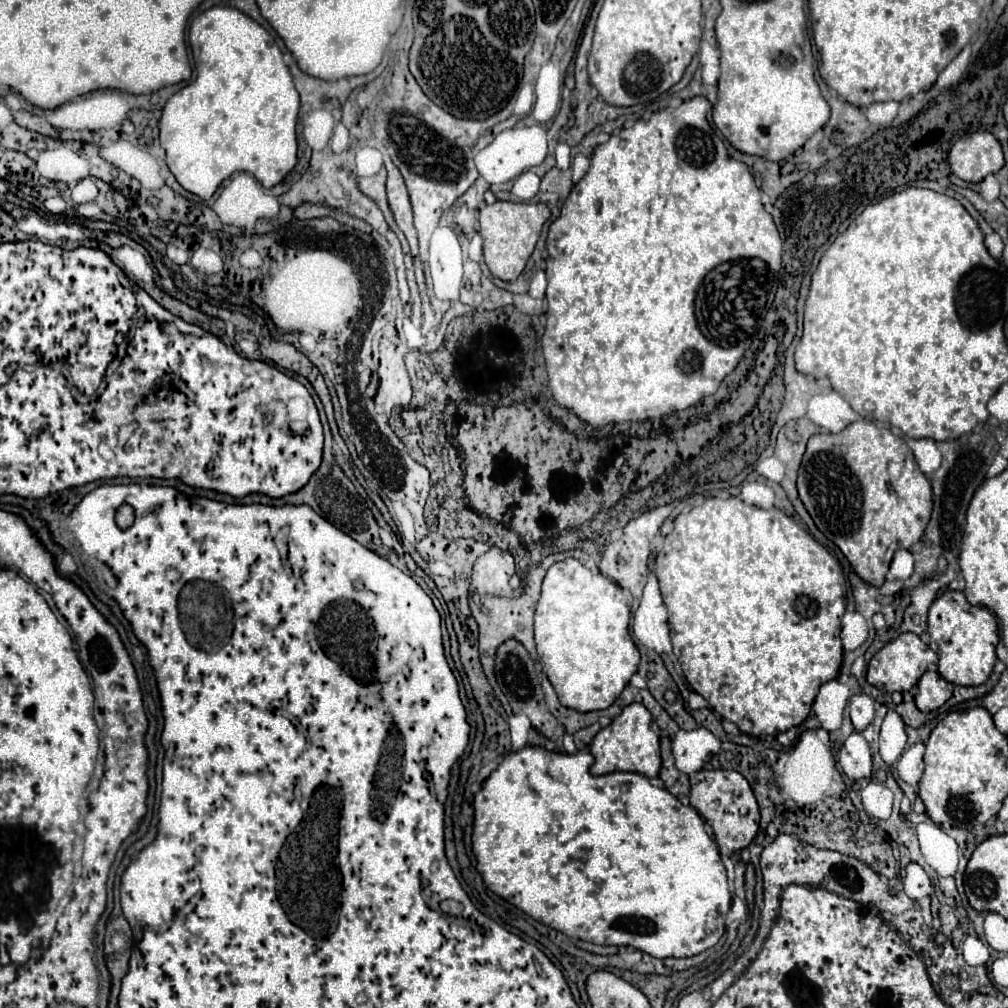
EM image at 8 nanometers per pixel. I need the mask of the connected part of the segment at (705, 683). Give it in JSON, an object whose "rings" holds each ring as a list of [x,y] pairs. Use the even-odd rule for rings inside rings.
{"rings":[[[714,496],[714,498],[706,498],[704,504],[694,506],[690,512],[682,512],[676,516],[674,532],[666,538],[664,550],[656,556],[654,574],[660,582],[660,592],[668,608],[668,624],[670,624],[674,656],[678,658],[682,674],[686,676],[694,692],[702,694],[706,702],[710,704],[710,708],[722,716],[722,720],[736,724],[740,732],[752,734],[752,736],[764,736],[764,734],[776,736],[804,722],[804,718],[810,714],[818,688],[824,682],[838,676],[840,662],[842,662],[840,618],[846,610],[846,596],[844,596],[846,580],[844,580],[840,564],[828,554],[826,548],[822,548],[802,526],[798,526],[792,518],[788,518],[778,508],[762,510],[758,506],[744,504],[738,496],[728,496],[728,498]]]}

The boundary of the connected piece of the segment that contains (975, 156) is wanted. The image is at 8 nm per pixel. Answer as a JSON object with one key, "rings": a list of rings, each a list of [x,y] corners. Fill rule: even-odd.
{"rings":[[[974,132],[962,136],[954,146],[950,148],[948,162],[952,172],[964,180],[964,182],[982,182],[988,174],[996,174],[1004,166],[1004,154],[1000,142],[990,134],[990,132]]]}

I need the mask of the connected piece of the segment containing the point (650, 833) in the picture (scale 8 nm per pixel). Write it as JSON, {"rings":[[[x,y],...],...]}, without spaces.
{"rings":[[[524,746],[518,752],[508,752],[498,768],[482,782],[480,790],[474,794],[474,830],[472,830],[472,852],[476,856],[476,870],[480,872],[484,884],[508,900],[534,920],[564,932],[570,938],[580,938],[594,944],[612,946],[634,946],[654,958],[686,958],[704,952],[714,946],[724,934],[724,916],[730,910],[730,890],[726,882],[726,870],[718,856],[718,846],[706,834],[700,814],[692,806],[684,806],[666,788],[652,786],[646,776],[636,772],[612,772],[608,776],[592,776],[588,770],[592,766],[590,752],[566,754],[548,752],[542,746]]]}

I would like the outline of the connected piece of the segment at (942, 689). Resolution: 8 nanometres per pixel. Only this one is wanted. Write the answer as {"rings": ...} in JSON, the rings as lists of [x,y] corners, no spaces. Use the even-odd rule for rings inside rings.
{"rings":[[[934,670],[924,672],[920,682],[916,684],[916,694],[914,694],[918,710],[932,712],[940,708],[952,696],[952,690],[954,690],[954,684],[946,682],[938,672]]]}

